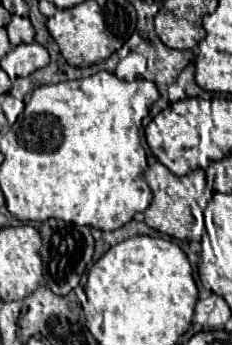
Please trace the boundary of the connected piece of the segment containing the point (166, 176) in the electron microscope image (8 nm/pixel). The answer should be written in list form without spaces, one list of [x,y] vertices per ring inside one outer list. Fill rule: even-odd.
[[[155,163],[147,167],[145,179],[153,191],[153,201],[143,213],[145,225],[157,229],[163,235],[175,237],[175,239],[201,241],[205,233],[205,224],[203,209],[198,203],[208,203],[212,199],[214,195],[213,178],[212,185],[207,185],[207,176],[203,169],[196,169],[185,176],[177,177],[169,169],[165,169],[161,163]]]

